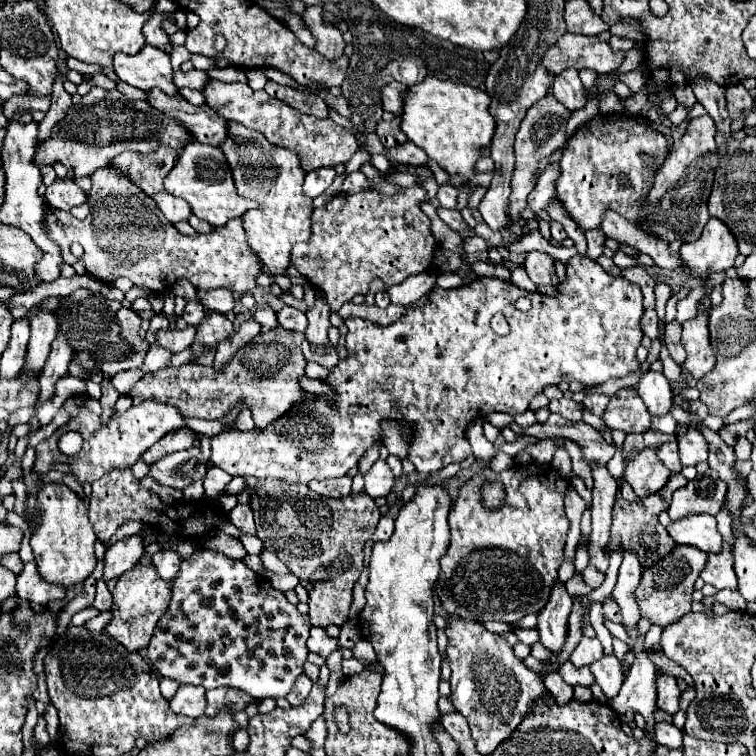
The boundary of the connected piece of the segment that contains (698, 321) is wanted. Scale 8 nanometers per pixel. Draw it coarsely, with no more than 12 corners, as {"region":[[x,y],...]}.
{"region":[[709,309],[683,323],[687,369],[701,379],[717,359],[709,339]]}

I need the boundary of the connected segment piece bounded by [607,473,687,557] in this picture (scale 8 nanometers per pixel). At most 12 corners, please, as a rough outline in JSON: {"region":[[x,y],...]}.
{"region":[[673,473],[665,487],[633,503],[617,497],[609,551],[653,551],[677,543],[659,523],[675,489],[687,479]]}

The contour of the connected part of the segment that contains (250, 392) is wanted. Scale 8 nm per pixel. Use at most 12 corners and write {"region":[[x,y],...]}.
{"region":[[275,327],[219,371],[143,375],[129,395],[185,417],[247,407],[265,429],[309,395],[303,333]]}

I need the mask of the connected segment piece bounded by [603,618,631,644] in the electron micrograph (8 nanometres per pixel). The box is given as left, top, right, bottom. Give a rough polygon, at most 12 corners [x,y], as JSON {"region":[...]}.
{"region":[[604,618],[611,635],[629,644],[629,636],[621,624]]}

